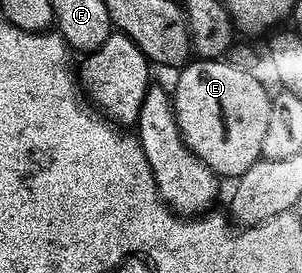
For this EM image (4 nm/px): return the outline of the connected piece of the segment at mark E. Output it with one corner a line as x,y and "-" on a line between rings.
195,59
178,73
171,96
180,133
189,149
218,178
243,175
251,163
262,158
270,90
265,90
256,72
235,67
224,59

